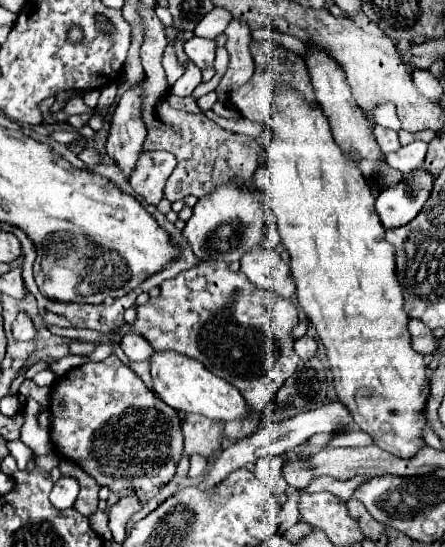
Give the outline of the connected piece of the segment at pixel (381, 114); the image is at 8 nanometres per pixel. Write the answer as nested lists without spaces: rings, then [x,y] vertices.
[[[387,103],[387,107],[379,106],[373,113],[373,120],[380,120],[380,125],[385,128],[401,130],[401,122],[396,114],[396,107],[392,103]]]

